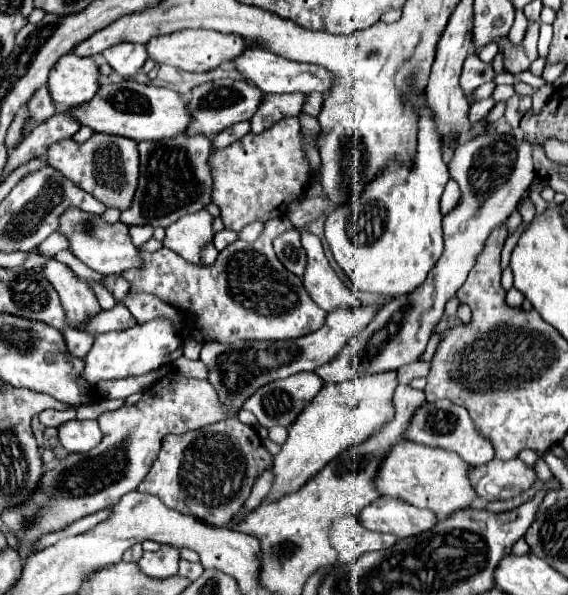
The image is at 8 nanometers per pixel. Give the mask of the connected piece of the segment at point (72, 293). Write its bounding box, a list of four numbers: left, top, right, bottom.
[43,259,101,327]

